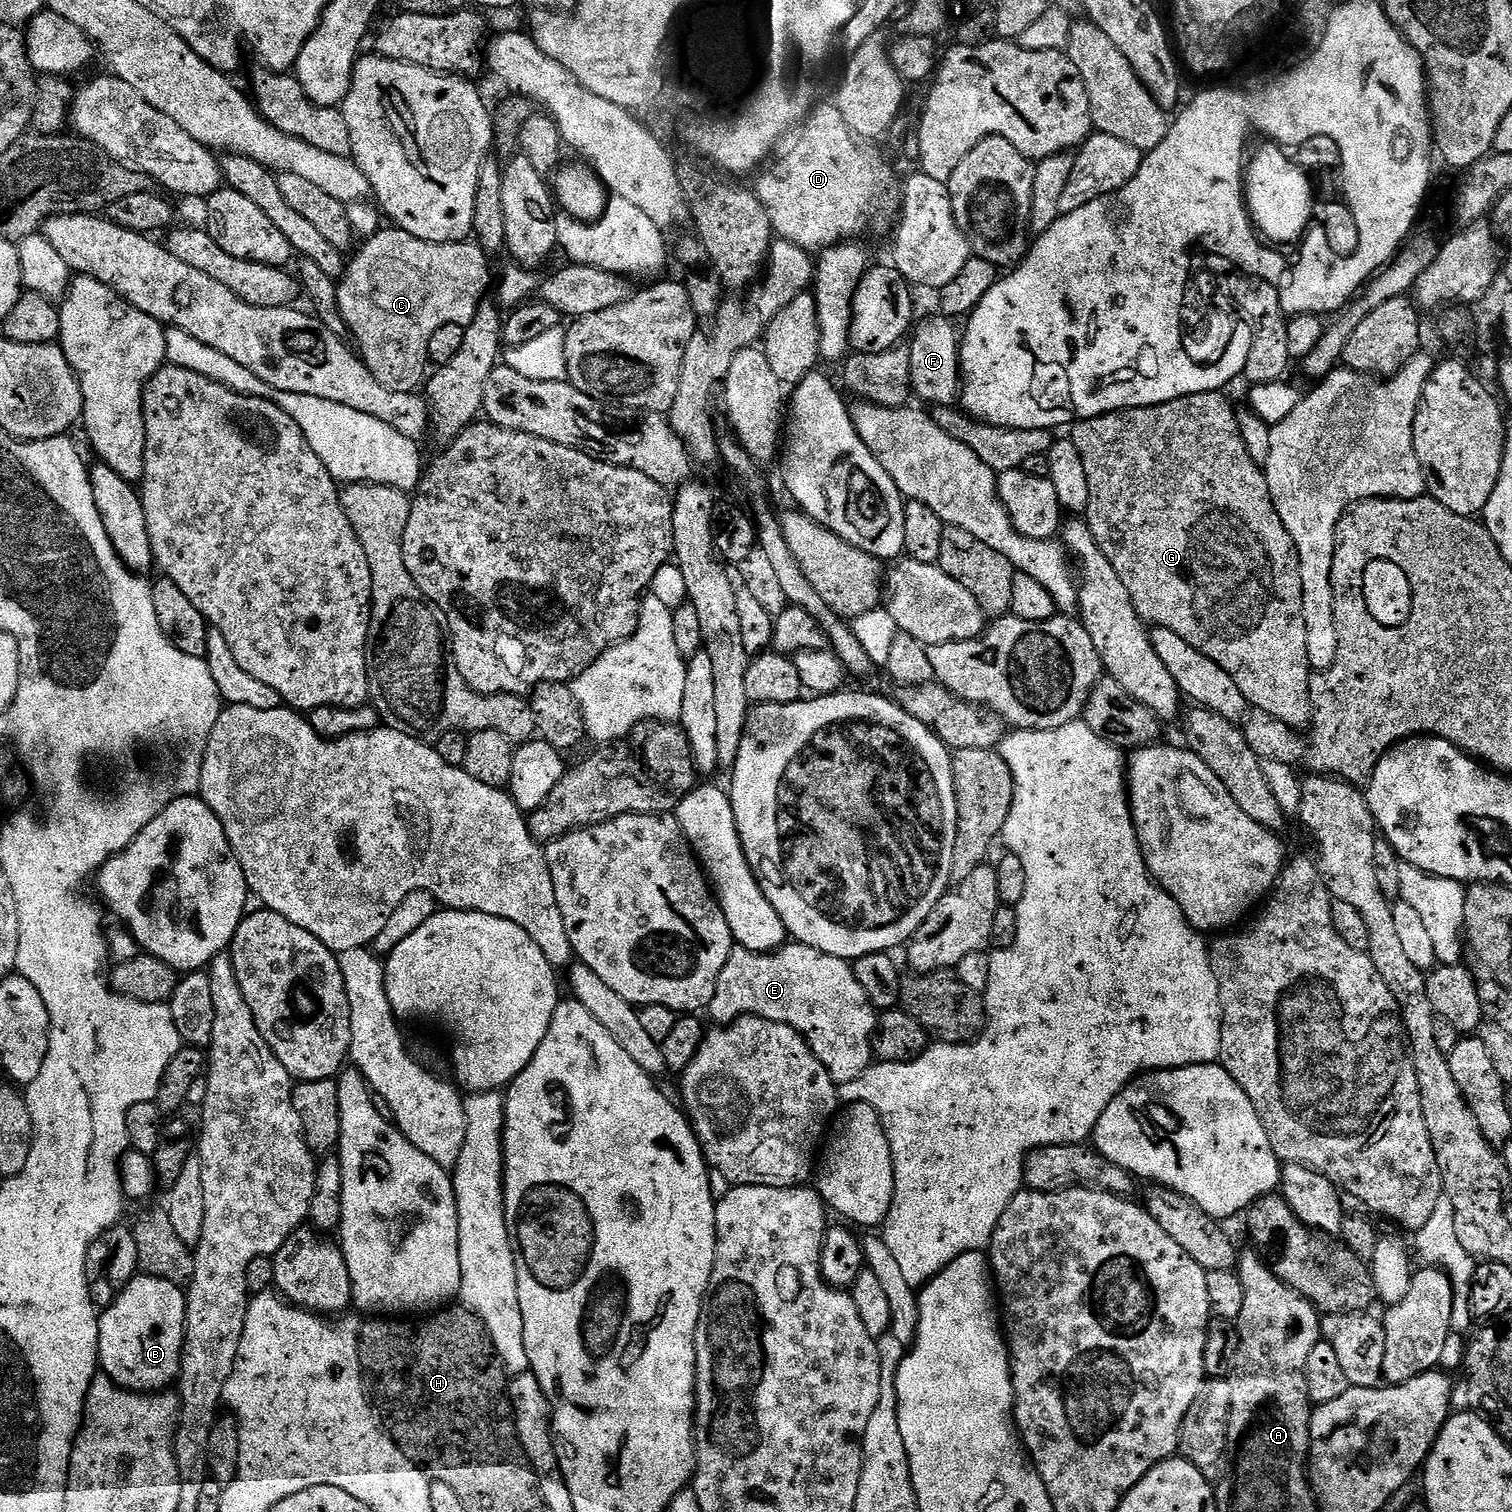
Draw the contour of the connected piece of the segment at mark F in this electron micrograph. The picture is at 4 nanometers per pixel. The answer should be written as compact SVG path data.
M943 314L928 316L917 323L910 333L910 378L915 399L928 406L952 406L959 401L962 377L960 374L961 333L951 319Z

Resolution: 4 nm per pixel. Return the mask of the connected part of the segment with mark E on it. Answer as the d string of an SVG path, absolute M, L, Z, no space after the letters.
M788 942L774 952L755 952L739 946L733 947L730 958L726 958L726 966L722 966L722 974L718 974L714 998L709 1002L706 1012L720 1026L733 1024L743 1016L757 1016L770 1022L782 1022L798 1030L810 1050L814 1050L818 1062L826 1066L830 1078L837 1086L854 1082L874 1063L872 1035L875 1032L878 1009L872 1005L870 998L866 998L866 990L862 990L849 961L822 954L822 950L814 950L805 944Z

